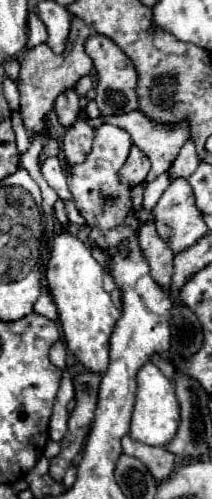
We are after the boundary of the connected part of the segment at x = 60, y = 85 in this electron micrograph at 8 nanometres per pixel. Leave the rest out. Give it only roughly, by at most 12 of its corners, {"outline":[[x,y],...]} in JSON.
{"outline":[[72,18],[64,54],[46,44],[20,62],[20,116],[48,132],[54,102],[92,72],[90,26]]}

